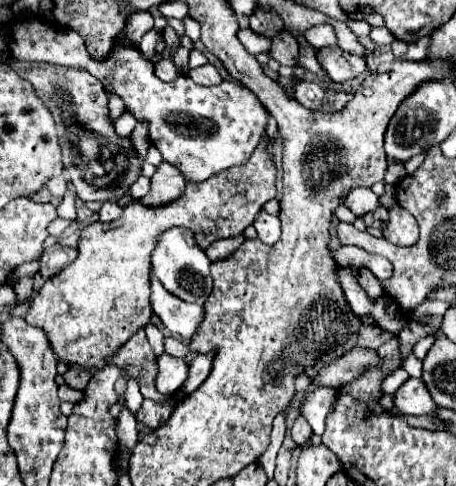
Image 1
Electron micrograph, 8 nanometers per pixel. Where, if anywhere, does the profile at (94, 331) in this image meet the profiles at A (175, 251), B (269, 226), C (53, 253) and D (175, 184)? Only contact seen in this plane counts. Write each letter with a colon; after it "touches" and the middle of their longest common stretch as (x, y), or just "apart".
A: touches (168, 229)
B: touches (256, 215)
C: touches (66, 265)
D: touches (166, 203)

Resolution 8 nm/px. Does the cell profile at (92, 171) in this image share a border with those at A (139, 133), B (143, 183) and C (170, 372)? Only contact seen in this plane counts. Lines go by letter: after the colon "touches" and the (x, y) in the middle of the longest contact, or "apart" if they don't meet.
A: touches (136, 149)
B: touches (133, 183)
C: apart

